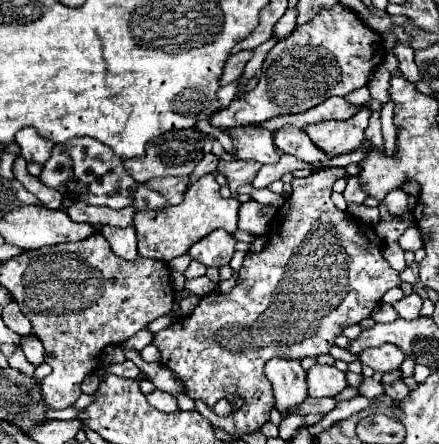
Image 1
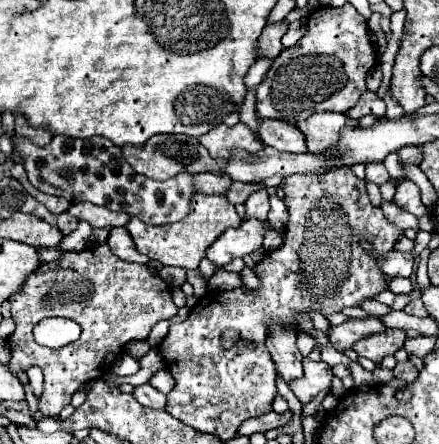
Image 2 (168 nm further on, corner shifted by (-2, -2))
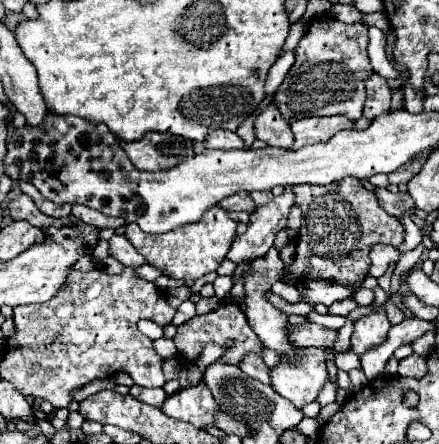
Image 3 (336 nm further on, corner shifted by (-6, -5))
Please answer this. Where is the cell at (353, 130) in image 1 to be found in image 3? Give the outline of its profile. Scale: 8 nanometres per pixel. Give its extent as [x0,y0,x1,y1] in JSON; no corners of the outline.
[290,115,354,149]

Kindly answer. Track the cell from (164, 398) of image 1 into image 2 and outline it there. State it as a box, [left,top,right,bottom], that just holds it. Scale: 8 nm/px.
[134,384,166,410]

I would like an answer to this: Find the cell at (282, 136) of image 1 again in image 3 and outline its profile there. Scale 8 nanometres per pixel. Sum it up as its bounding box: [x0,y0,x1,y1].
[254,103,294,149]

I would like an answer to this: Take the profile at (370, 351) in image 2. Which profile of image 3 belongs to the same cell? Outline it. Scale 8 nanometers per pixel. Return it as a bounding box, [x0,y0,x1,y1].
[350,307,390,355]

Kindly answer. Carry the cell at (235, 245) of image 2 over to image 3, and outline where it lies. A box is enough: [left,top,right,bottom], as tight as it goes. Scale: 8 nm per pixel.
[226,189,294,263]

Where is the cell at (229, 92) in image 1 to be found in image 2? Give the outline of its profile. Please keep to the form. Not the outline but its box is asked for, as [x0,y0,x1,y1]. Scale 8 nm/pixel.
[244,58,270,88]

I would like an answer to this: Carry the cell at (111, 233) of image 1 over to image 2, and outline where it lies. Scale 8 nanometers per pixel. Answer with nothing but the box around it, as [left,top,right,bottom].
[108,228,150,264]

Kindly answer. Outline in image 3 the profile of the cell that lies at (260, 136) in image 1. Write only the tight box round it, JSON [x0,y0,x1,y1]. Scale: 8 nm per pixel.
[194,129,244,153]

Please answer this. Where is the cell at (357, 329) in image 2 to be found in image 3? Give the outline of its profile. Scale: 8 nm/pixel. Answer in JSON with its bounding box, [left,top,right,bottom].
[288,323,338,347]

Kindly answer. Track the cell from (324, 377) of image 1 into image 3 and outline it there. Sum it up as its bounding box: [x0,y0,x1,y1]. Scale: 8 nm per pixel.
[270,347,326,409]

